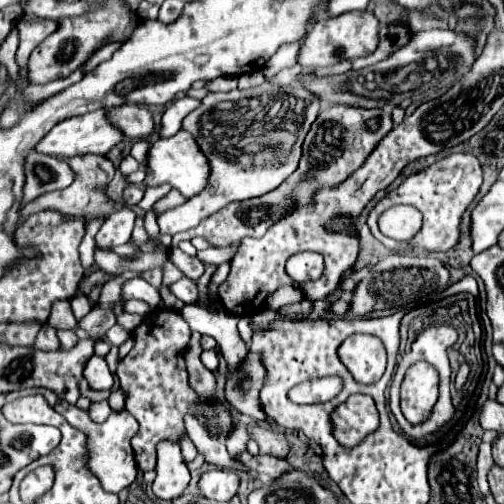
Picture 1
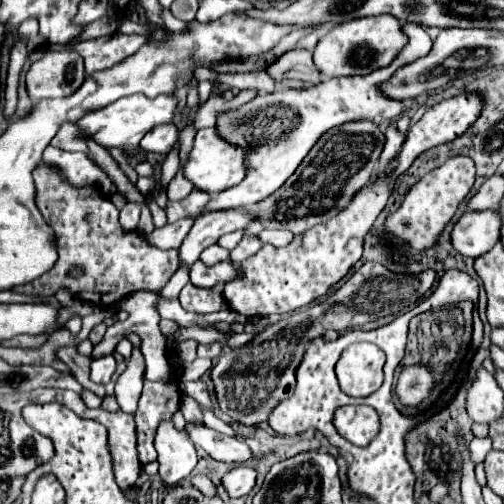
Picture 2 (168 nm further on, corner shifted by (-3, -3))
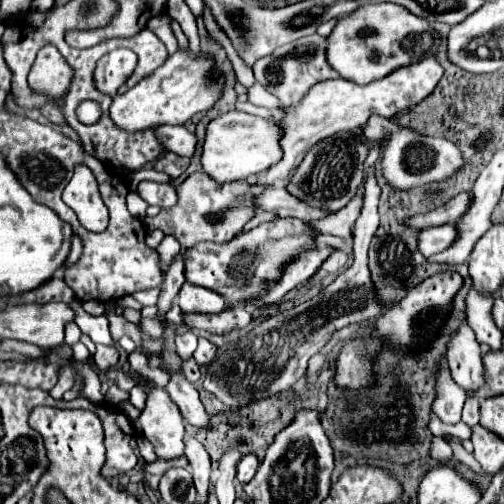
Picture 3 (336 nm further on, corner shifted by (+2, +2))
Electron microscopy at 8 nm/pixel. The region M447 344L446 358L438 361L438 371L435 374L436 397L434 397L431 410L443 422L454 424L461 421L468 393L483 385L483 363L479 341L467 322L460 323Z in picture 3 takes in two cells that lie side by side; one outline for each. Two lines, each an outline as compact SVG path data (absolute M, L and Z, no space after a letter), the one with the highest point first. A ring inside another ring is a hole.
M460 323L447 344L445 359L454 381L467 393L483 385L481 347L470 325Z
M447 359L438 361L438 371L435 374L436 397L432 403L432 412L447 424L461 421L464 403L468 396L467 391L454 381Z

